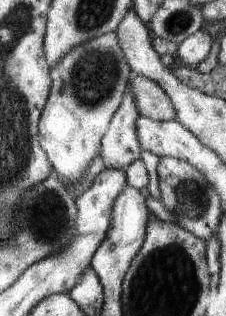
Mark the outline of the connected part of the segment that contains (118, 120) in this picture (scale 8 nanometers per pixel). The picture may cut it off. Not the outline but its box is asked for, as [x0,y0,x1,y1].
[101,77,141,171]

